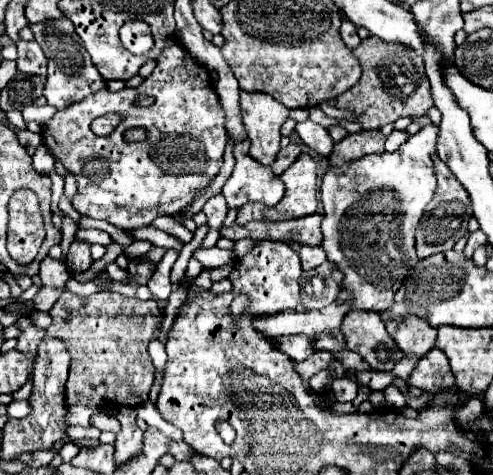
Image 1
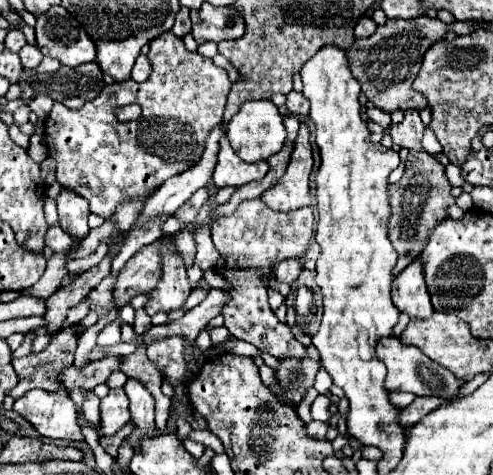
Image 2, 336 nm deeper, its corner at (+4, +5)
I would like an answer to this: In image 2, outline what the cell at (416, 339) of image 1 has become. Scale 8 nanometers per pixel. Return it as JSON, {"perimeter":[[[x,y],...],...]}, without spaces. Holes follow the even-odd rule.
{"perimeter":[[[418,256],[392,282],[392,302],[410,318],[430,318],[434,308],[424,280],[424,262]]]}

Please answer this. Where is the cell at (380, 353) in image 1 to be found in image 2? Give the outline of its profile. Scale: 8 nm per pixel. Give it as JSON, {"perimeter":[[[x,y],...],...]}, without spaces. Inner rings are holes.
{"perimeter":[[[382,338],[376,346],[378,358],[386,364],[388,376],[386,376],[386,388],[390,392],[410,392],[414,396],[438,396],[444,400],[454,398],[460,388],[466,384],[466,380],[456,378],[450,370],[444,366],[432,362],[426,354],[422,354],[416,346],[404,346],[398,342],[398,338]]]}

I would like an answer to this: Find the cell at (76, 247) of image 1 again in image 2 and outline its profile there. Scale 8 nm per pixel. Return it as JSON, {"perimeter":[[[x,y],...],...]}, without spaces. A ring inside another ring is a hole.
{"perimeter":[[[62,188],[60,194],[56,196],[58,202],[58,214],[60,214],[60,224],[72,238],[84,238],[88,236],[88,200],[82,198],[80,194]]]}

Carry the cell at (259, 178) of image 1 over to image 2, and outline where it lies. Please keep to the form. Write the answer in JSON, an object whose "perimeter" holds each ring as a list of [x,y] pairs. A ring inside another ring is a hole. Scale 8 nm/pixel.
{"perimeter":[[[224,136],[220,140],[220,152],[218,152],[218,164],[214,168],[214,184],[218,188],[224,186],[244,186],[252,180],[264,178],[268,172],[268,162],[254,162],[248,164],[236,156],[232,150],[228,138]]]}

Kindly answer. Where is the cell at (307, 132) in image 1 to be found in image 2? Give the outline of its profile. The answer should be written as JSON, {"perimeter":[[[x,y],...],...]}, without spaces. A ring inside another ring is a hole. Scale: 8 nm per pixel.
{"perimeter":[[[292,90],[286,96],[286,106],[288,106],[288,110],[290,110],[292,116],[296,116],[296,118],[308,118],[308,106],[310,106],[310,102],[304,98],[304,94]]]}

